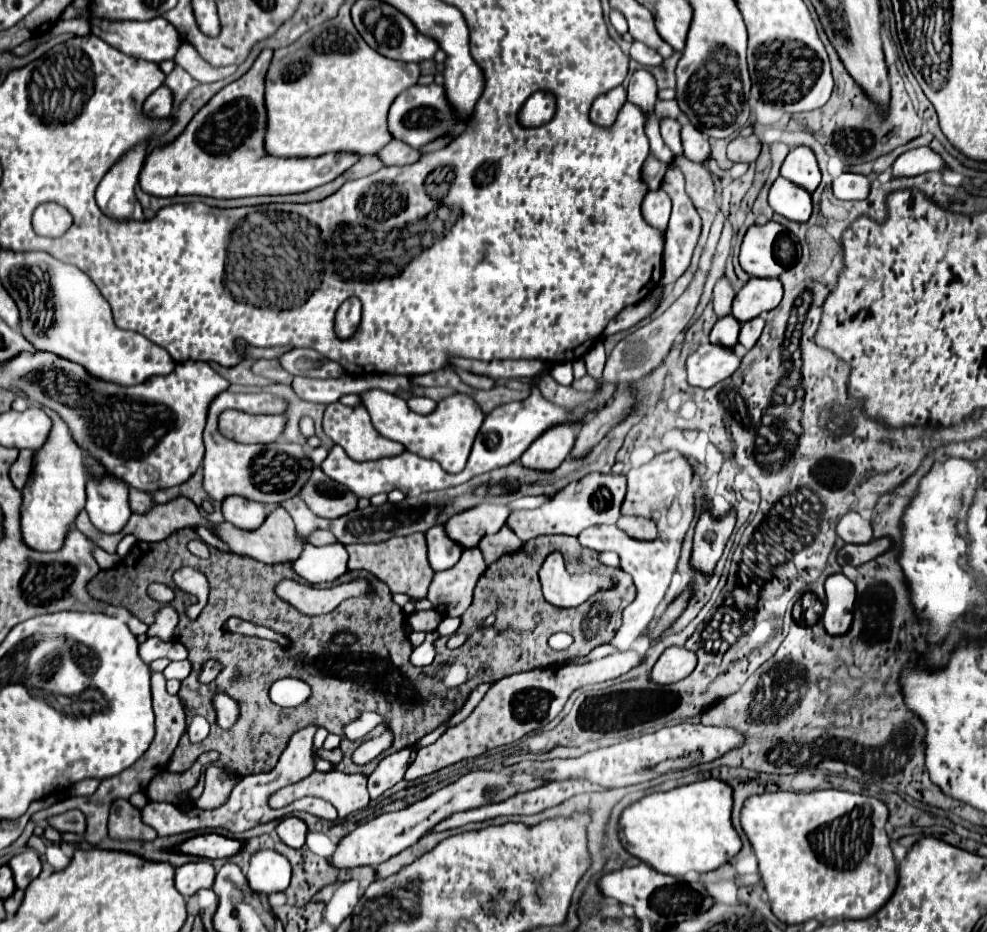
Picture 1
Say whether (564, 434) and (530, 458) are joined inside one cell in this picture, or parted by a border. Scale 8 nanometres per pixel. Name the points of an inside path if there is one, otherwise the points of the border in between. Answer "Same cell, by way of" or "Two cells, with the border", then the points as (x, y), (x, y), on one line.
Same cell, by way of (533, 455)

